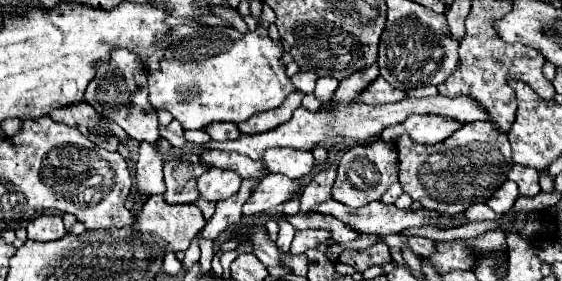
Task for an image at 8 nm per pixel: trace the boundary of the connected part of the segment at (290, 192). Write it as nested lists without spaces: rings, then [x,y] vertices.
[[[268,173],[256,187],[256,191],[250,195],[250,199],[244,203],[242,213],[244,215],[258,215],[266,211],[276,211],[278,205],[292,199],[302,189],[300,179],[288,179],[282,175]]]

